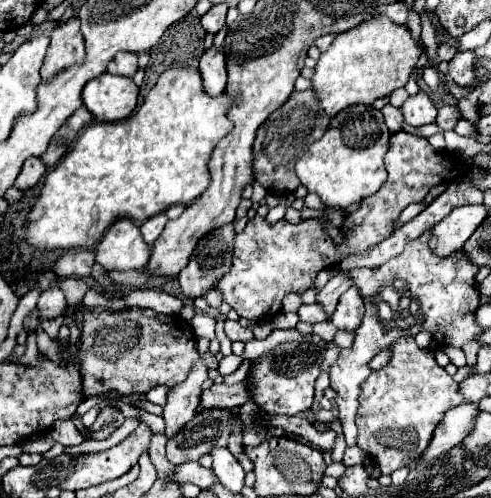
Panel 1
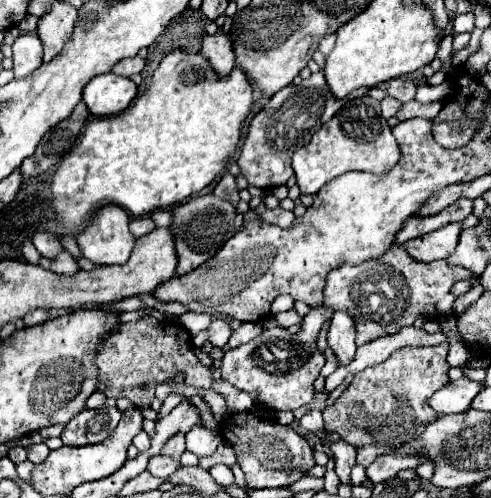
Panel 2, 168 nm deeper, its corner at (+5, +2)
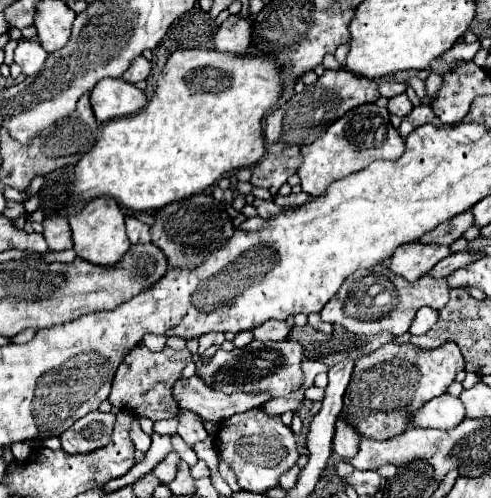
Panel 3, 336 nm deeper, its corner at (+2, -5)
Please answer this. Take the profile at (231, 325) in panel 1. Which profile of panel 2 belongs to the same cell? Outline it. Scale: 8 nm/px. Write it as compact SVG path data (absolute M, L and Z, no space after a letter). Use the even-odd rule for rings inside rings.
M214 320L210 326L208 326L208 336L210 336L210 342L212 346L218 346L218 348L224 348L228 338L230 338L230 328L224 320Z

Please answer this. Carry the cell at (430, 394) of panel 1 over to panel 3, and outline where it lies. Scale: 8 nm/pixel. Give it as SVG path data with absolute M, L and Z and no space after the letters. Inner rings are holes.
M387 343L355 363L341 419L345 419L361 439L385 441L397 437L413 425L413 415L427 401L447 391L463 367L463 355L455 343L445 343L431 351L423 351L411 343Z

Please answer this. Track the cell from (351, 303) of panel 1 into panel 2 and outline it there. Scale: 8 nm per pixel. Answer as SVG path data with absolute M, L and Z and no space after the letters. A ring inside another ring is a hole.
M334 312L328 330L328 346L332 348L340 366L346 366L354 360L356 352L354 338L356 338L356 328L348 312Z

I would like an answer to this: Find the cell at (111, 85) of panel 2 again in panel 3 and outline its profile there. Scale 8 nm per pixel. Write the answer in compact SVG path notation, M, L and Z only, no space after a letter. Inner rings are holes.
M101 79L91 91L91 107L97 121L109 121L139 111L147 103L145 93L123 79Z

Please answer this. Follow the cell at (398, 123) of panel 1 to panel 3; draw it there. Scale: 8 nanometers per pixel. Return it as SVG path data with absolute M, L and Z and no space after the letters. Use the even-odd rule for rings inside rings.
M403 93L403 95L391 97L391 99L389 99L389 105L387 105L387 109L389 109L389 113L391 113L391 115L405 117L405 115L407 115L407 113L413 109L413 105L411 105L409 97Z

